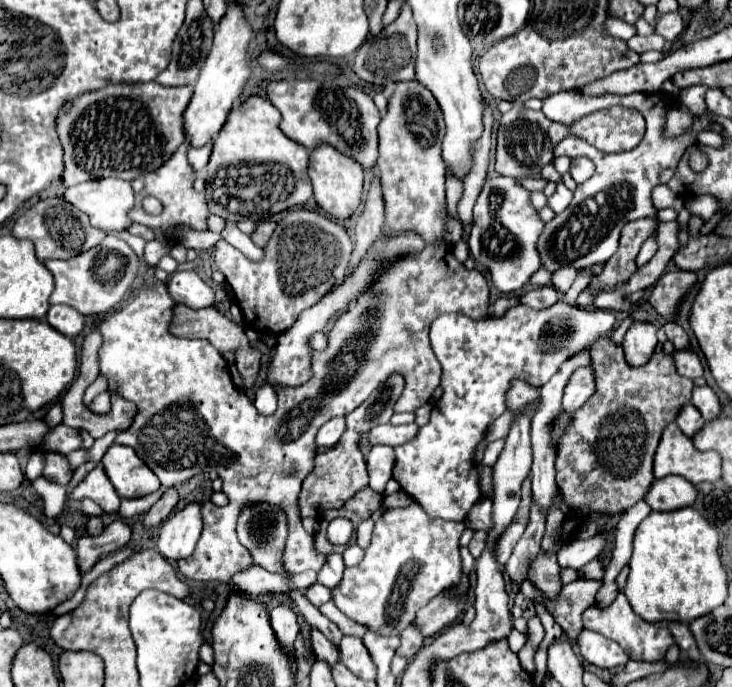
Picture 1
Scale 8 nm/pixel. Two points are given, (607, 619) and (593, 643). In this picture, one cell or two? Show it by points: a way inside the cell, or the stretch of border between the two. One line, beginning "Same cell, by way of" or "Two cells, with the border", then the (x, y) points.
Two cells, with the border (584, 629), (592, 630), (593, 632), (598, 632), (599, 634), (602, 634), (605, 638), (609, 638), (609, 640), (614, 640), (630, 656), (630, 659)

